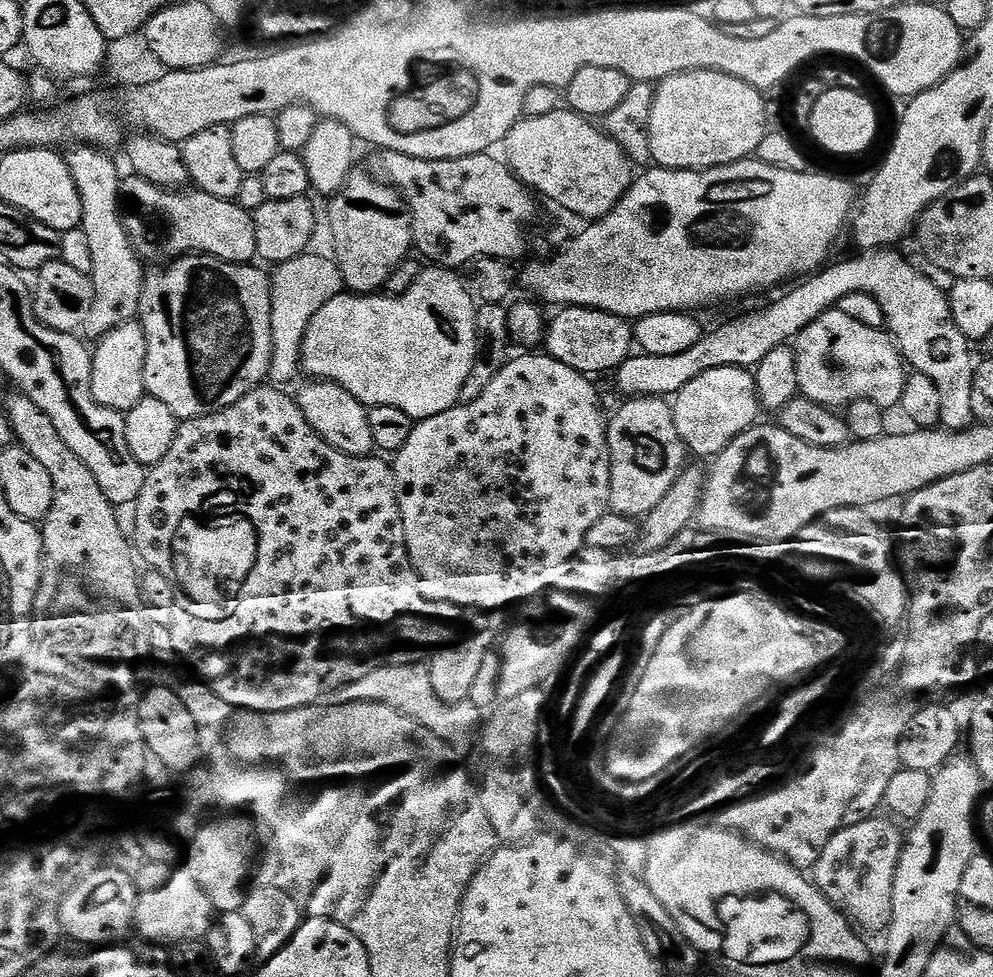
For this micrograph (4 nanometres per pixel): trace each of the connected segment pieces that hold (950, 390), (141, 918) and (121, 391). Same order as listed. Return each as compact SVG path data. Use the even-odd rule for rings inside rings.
M891 247L869 248L861 251L853 260L841 264L829 263L815 274L801 279L797 288L789 290L785 296L777 298L773 304L765 306L761 312L748 312L725 322L713 332L705 331L694 346L678 354L645 356L632 354L615 369L616 384L625 392L625 397L641 396L667 397L680 391L698 374L715 368L755 369L756 365L782 344L788 344L799 332L823 314L835 309L839 300L847 298L851 292L865 292L886 321L886 328L894 337L905 361L915 371L926 374L942 398L940 424L943 427L959 430L973 423L970 406L970 390L974 390L974 359L970 342L958 330L952 317L949 293L944 292L928 276L923 276L910 261L904 260L900 250Z
M187 874L172 876L157 888L136 893L135 931L152 944L180 944L183 940L203 941L214 927L212 903L190 882Z
M139 322L119 324L111 328L103 336L95 341L92 352L92 393L102 406L110 406L115 412L128 413L138 402L143 400L146 393L144 390L144 367L146 366L146 334Z

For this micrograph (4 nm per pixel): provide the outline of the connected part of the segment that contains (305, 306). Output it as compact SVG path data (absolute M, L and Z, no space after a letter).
M305 254L296 256L285 264L275 265L272 278L272 309L270 330L272 331L272 365L269 377L276 380L292 380L301 371L300 351L304 335L314 314L330 302L330 298L345 291L344 279L335 259Z

